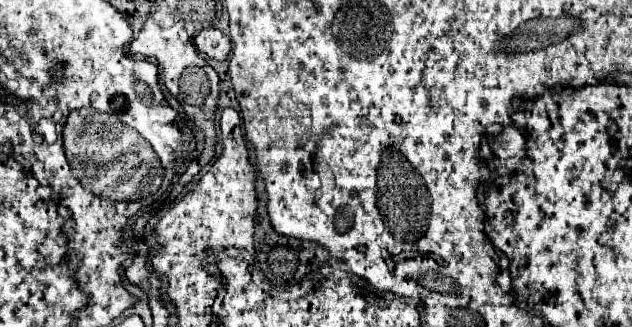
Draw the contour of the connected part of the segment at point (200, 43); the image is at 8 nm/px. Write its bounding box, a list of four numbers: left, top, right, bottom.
[195,28,231,50]

